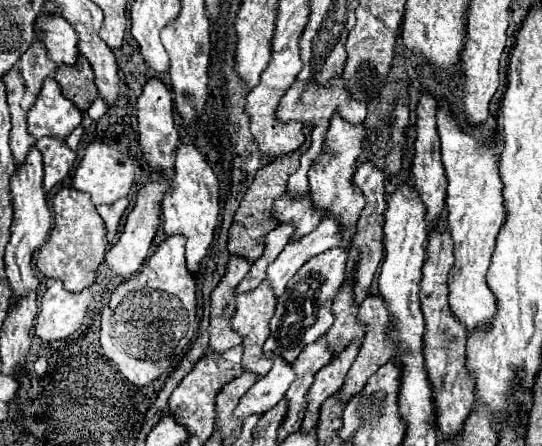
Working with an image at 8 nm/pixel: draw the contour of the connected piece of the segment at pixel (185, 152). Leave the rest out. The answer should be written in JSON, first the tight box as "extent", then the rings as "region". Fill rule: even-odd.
{"extent":[161,142,220,274],"region":[[[180,142],[176,146],[174,174],[168,180],[168,190],[162,198],[161,208],[164,216],[164,232],[186,236],[186,262],[190,272],[196,274],[200,260],[206,256],[214,240],[214,228],[218,224],[220,214],[220,188],[212,168],[192,142]]]}

